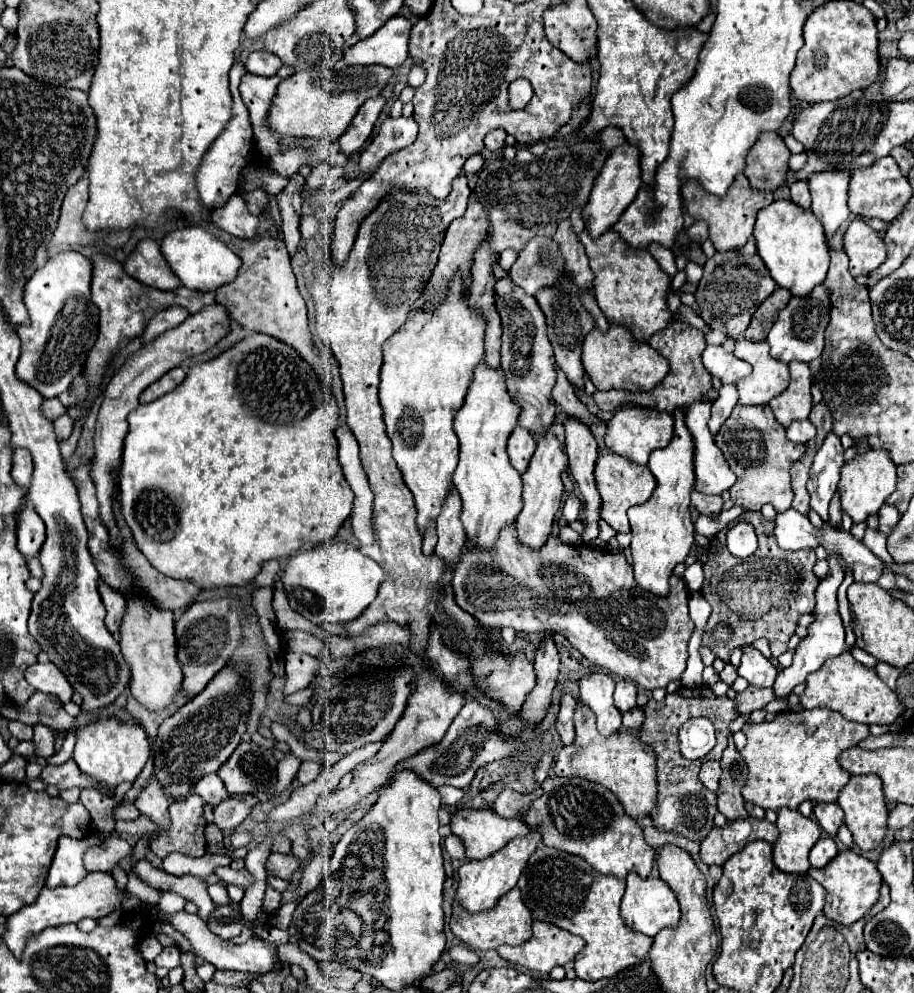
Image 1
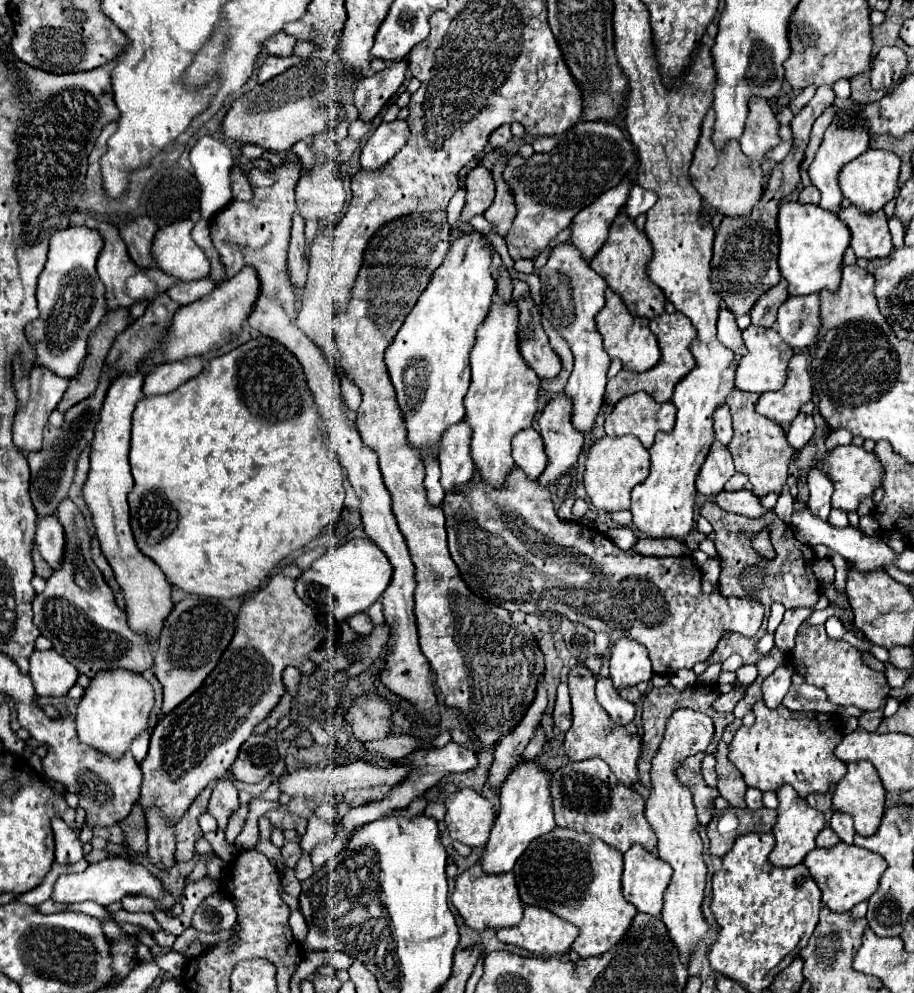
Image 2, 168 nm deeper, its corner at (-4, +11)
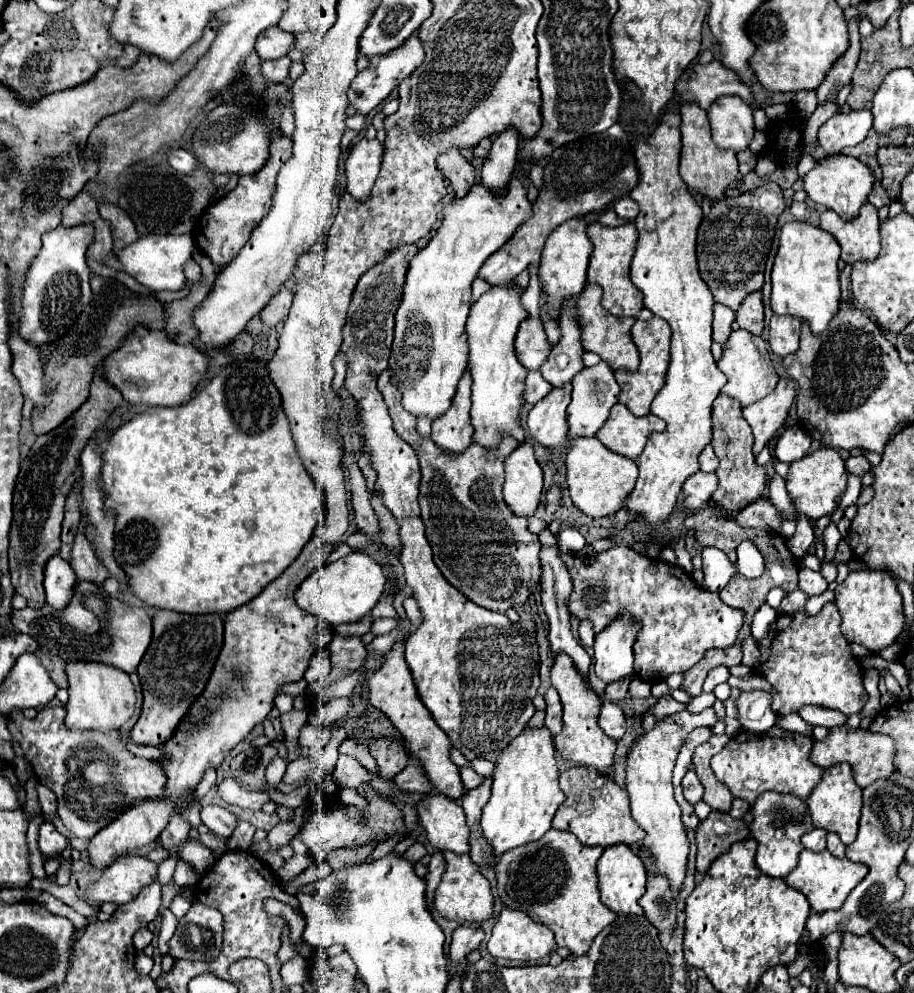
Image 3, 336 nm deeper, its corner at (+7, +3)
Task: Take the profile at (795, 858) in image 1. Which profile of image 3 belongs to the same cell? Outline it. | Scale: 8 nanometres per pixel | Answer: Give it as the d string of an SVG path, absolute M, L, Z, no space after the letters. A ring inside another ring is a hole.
M765 792L755 800L749 812L753 814L749 830L759 844L757 846L757 866L761 868L761 872L773 878L787 878L787 874L797 866L799 852L803 850L801 836L813 830L813 822L811 822L807 804L801 798L797 798L795 794Z

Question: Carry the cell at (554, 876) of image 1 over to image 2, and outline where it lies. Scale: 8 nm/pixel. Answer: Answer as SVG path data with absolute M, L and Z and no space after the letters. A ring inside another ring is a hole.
M554 828L528 846L514 868L524 904L540 906L576 924L580 936L572 950L580 958L602 956L632 928L638 910L622 896L622 854L592 834Z

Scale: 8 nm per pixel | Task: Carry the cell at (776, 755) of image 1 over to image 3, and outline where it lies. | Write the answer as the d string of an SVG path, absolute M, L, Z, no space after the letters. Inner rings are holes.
M773 726L769 732L761 734L739 732L717 756L713 756L711 768L715 772L715 778L723 782L735 798L743 798L749 804L753 804L755 798L767 790L789 792L801 800L807 800L809 792L813 792L823 772L823 768L815 766L809 760L811 742L813 740L809 736L787 732L779 726Z

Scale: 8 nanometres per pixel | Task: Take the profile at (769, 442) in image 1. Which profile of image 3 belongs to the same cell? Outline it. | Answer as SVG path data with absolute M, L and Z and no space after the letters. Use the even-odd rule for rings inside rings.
M719 394L713 402L713 440L711 446L715 450L715 456L719 458L719 468L715 470L719 486L713 492L713 502L733 512L735 508L749 506L753 500L759 500L763 496L763 488L767 484L765 468L759 468L755 464L753 456L753 434L747 424L747 420L741 414L741 404L733 400L731 396Z

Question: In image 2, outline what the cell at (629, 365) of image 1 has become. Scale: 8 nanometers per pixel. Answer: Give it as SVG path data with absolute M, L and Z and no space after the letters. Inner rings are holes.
M608 290L606 306L602 308L600 314L596 314L596 328L602 334L604 350L608 352L608 356L618 358L622 362L624 370L646 372L646 370L650 370L650 368L654 368L658 364L660 348L658 348L656 336L648 328L648 320L632 316L628 312L628 308L624 308L624 302L620 300L620 296L616 296L612 290Z

